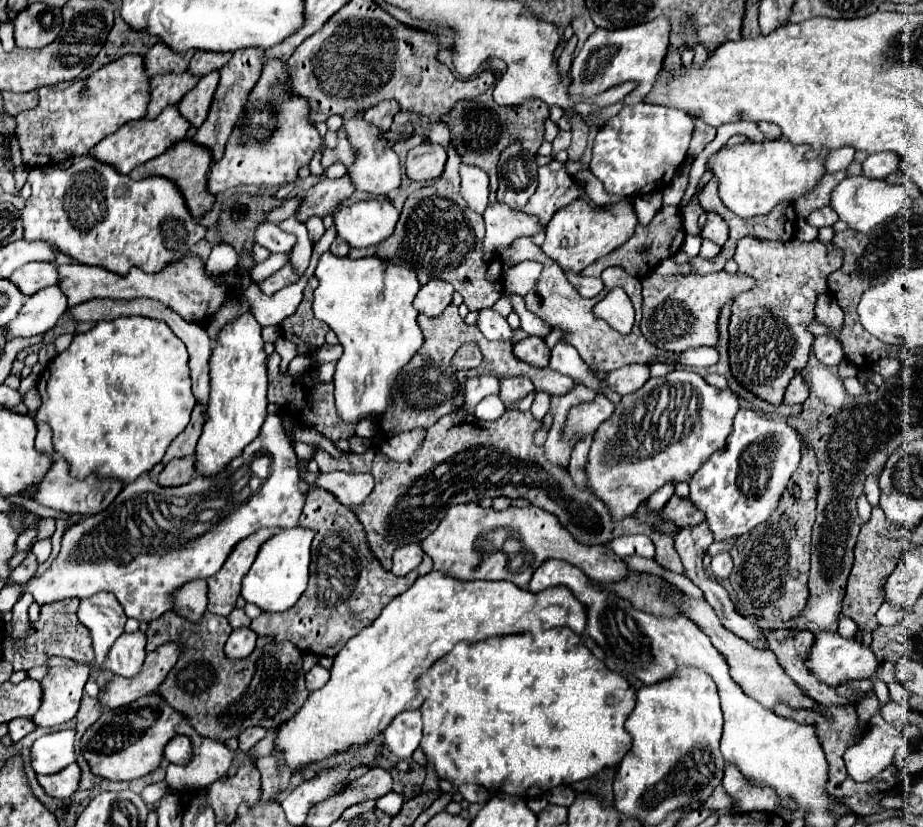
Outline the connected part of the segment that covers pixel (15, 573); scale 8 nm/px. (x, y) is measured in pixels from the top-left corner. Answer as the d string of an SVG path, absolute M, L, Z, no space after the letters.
M29 552L29 554L27 554L27 558L25 558L17 568L13 568L13 570L11 570L9 582L23 584L23 582L27 582L27 580L37 572L37 568L39 568L39 562L37 562L35 554L33 554L33 552Z

